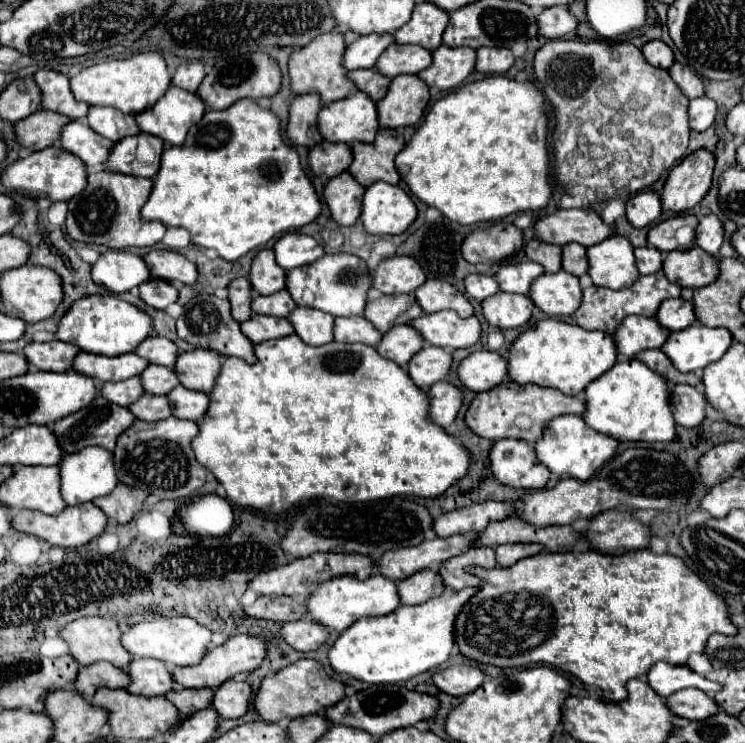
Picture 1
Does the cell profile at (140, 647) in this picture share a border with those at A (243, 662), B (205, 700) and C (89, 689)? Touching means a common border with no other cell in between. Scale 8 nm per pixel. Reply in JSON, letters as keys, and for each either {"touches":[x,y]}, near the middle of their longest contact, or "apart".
{"A":{"touches":[194,663]},"B":"apart","C":"apart"}

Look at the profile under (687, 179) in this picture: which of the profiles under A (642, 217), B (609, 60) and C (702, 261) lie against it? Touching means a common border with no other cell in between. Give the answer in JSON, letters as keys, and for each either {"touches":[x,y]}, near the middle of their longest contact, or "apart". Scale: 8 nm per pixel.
{"A":{"touches":[661,202]},"B":{"touches":[678,162]},"C":"apart"}

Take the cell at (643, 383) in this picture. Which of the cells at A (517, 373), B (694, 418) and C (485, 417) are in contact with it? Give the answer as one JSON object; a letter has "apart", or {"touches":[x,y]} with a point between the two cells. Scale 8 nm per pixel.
{"A":{"touches":[595,379]},"B":{"touches":[671,406]},"C":{"touches":[585,404]}}

